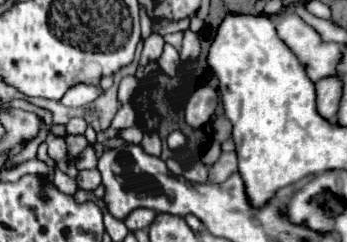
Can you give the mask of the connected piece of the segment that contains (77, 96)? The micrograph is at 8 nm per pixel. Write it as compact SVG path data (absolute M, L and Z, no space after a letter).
M76 85L72 87L60 103L68 105L68 107L84 107L90 101L94 101L96 97L100 97L104 93L104 89L100 85Z

